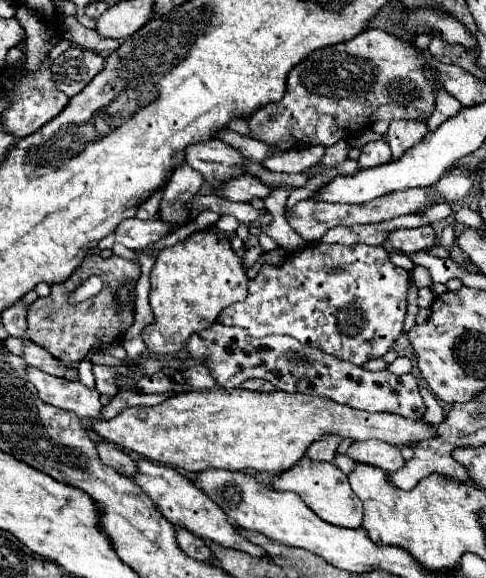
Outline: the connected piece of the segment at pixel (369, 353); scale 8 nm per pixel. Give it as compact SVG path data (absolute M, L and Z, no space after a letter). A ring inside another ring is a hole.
M313 242L307 248L289 254L281 266L265 264L257 278L249 280L247 298L221 310L217 320L227 326L239 326L253 338L289 334L301 344L319 348L325 354L363 366L367 360L383 356L399 338L407 312L407 282L407 270L395 266L383 248L367 244L345 246ZM333 262L345 262L345 272L331 272Z

